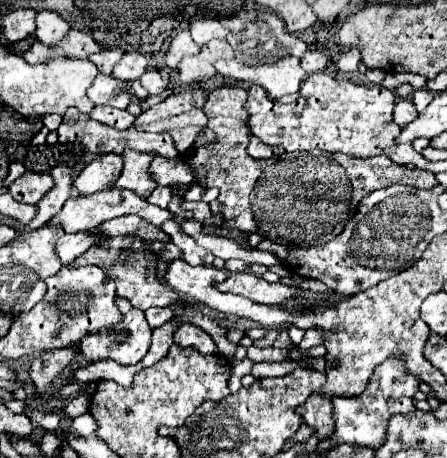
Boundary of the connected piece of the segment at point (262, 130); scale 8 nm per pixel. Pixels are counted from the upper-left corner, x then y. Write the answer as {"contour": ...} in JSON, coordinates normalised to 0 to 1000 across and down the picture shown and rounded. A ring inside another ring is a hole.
{"contour":[[[700,159],[691,164],[673,194],[669,194],[669,212],[660,225],[633,229],[620,225],[611,216],[602,216],[597,199],[588,190],[562,186],[553,194],[557,212],[548,225],[548,238],[557,242],[557,277],[562,290],[570,299],[579,299],[588,312],[611,317],[611,321],[633,321],[638,330],[655,334],[655,330],[691,330],[691,325],[718,325],[718,330],[758,330],[785,343],[839,343],[839,338],[875,338],[884,325],[884,303],[897,290],[897,277],[879,264],[879,229],[884,229],[884,207],[879,199],[852,190],[852,186],[834,186],[834,190],[817,190],[817,186],[794,186],[776,172],[749,172],[732,159]]]}

